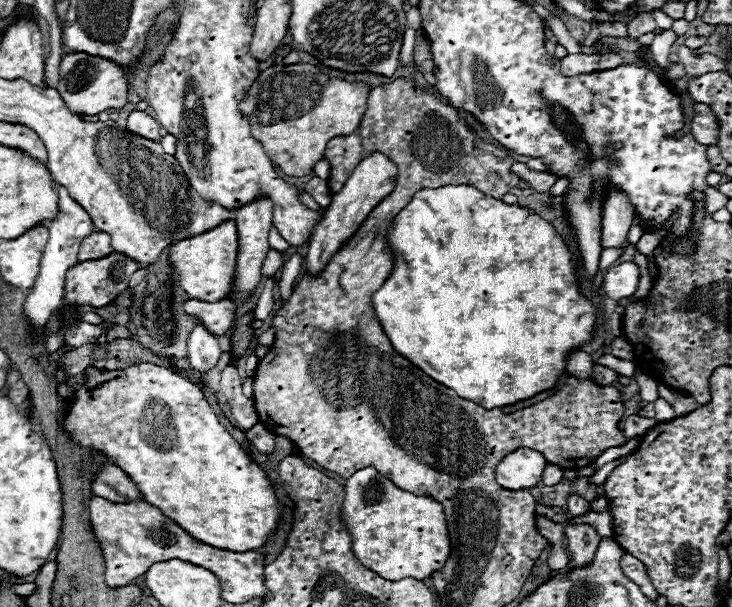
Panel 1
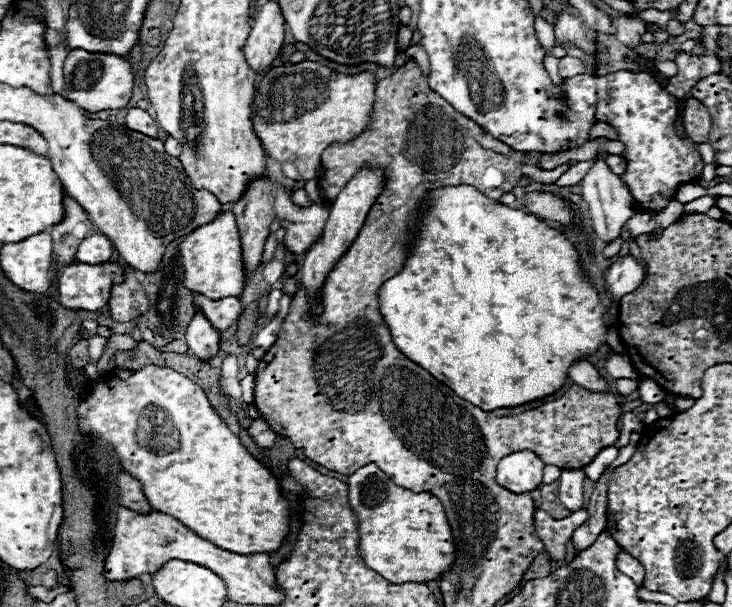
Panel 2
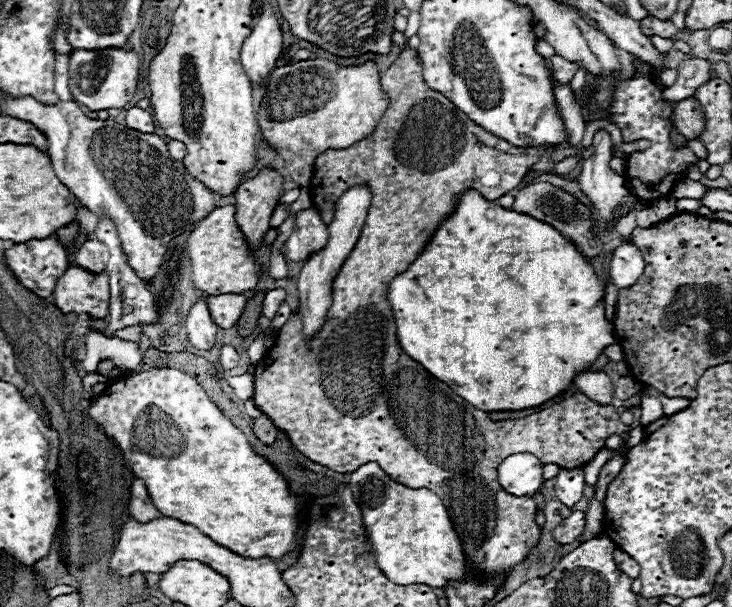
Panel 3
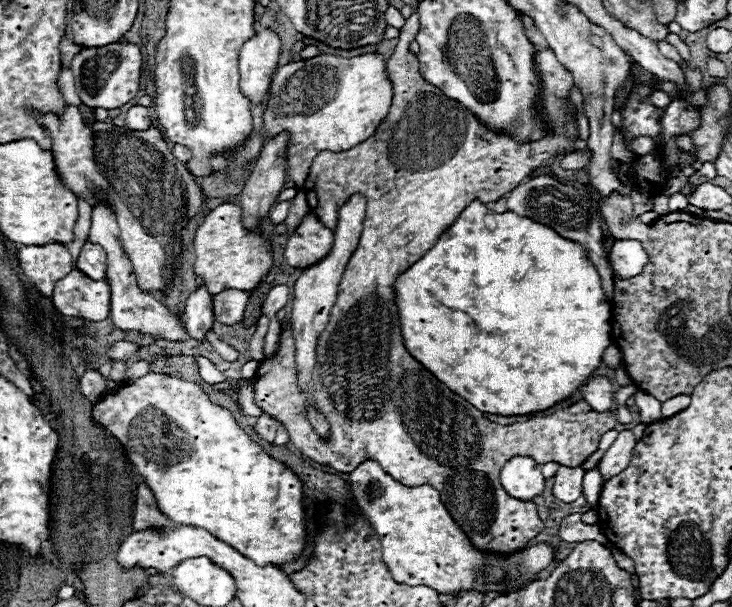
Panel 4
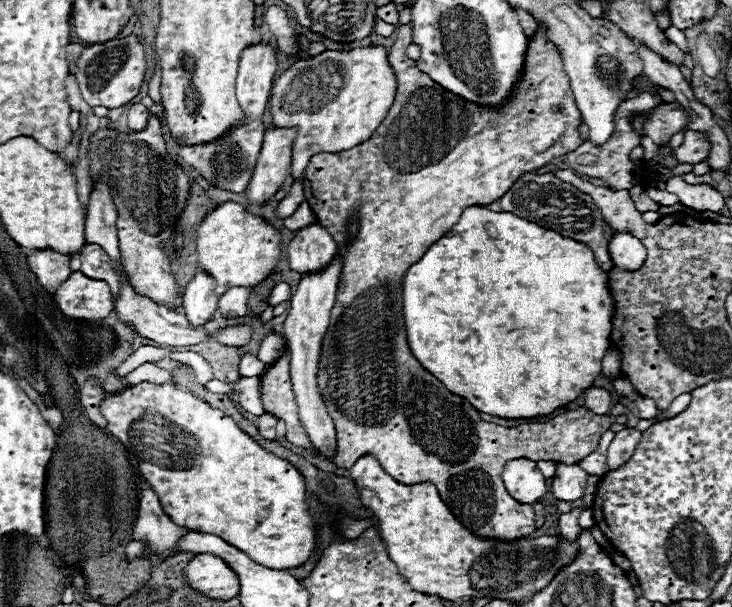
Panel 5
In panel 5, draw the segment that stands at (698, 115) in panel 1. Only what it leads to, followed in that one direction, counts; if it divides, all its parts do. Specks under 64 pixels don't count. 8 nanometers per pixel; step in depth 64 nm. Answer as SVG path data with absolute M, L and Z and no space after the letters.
M676 102L672 104L662 104L650 110L652 118L646 124L646 134L652 138L654 144L664 146L676 132L684 132L688 128L688 112Z

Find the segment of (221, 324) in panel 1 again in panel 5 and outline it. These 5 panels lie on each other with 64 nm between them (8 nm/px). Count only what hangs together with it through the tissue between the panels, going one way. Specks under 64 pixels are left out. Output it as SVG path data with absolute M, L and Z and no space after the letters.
M230 288L228 292L218 296L218 310L220 314L228 316L242 316L248 312L248 292L250 288Z

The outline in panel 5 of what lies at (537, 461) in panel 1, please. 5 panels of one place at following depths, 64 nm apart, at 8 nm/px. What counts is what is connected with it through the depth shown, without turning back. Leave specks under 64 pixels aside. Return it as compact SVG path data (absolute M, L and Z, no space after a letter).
M516 458L504 466L502 482L508 494L520 504L534 504L546 494L546 478L534 460Z

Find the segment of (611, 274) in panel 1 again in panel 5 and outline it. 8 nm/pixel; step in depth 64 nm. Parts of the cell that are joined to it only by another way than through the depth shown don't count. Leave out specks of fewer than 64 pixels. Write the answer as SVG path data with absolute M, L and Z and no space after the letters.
M616 234L608 244L608 252L612 256L614 266L624 268L628 272L640 268L646 260L646 248L638 238L630 234Z

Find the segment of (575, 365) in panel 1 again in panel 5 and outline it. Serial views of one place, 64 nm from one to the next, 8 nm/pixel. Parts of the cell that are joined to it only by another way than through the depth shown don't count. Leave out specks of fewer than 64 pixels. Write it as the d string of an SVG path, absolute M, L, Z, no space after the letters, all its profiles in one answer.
M602 386L588 388L588 392L584 392L584 400L594 414L606 414L612 408L612 396Z

